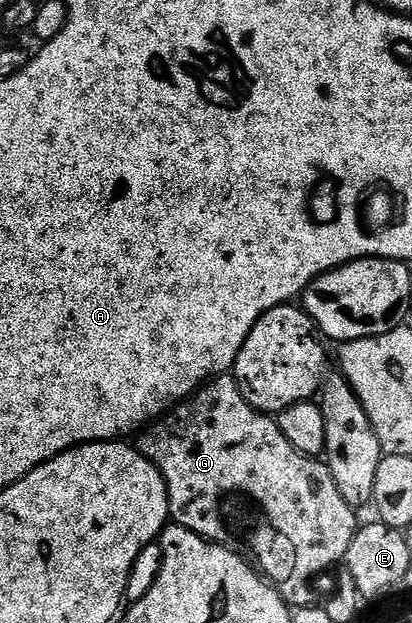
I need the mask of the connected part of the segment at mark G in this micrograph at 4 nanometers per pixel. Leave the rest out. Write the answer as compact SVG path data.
M232 375L214 377L212 381L202 385L188 399L174 405L156 423L150 424L145 432L140 434L142 437L135 441L135 445L140 453L148 461L153 462L157 470L163 475L167 495L169 496L169 516L172 524L182 525L192 533L204 537L205 540L214 541L217 545L227 547L232 553L244 557L273 588L281 593L281 598L290 606L300 607L310 604L314 597L312 591L305 584L316 573L331 568L336 561L338 563L344 562L347 551L353 542L353 536L359 528L359 520L357 521L358 510L349 505L347 499L343 499L343 495L339 495L339 487L335 487L335 479L331 475L328 464L324 460L308 457L299 451L295 451L295 447L291 447L291 443L287 443L283 431L279 431L276 420L272 416L261 413L255 407L251 407L246 403L237 386L237 378Z

